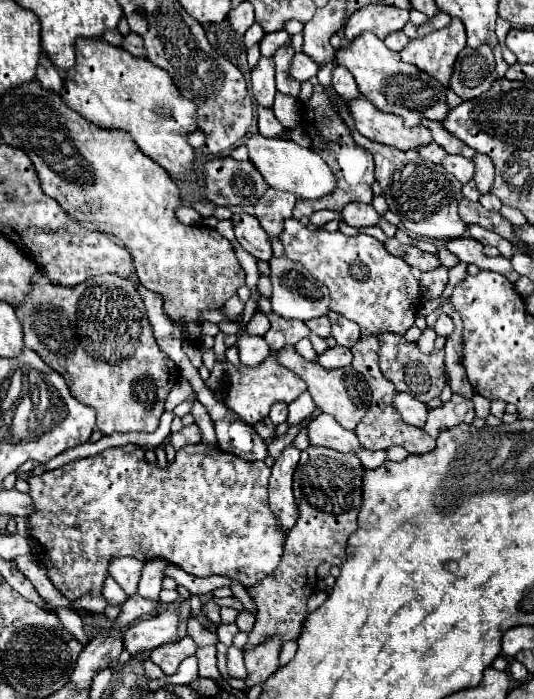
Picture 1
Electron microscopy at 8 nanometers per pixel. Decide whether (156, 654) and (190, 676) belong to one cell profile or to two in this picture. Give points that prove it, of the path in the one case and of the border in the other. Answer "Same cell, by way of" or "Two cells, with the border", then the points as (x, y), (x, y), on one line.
Two cells, with the border (165, 677), (175, 674), (182, 660), (194, 655)

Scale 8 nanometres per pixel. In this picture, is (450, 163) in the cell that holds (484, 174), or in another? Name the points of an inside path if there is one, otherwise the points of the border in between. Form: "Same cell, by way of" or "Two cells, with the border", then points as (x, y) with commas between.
Two cells, with the border (471, 159), (475, 166), (473, 180)

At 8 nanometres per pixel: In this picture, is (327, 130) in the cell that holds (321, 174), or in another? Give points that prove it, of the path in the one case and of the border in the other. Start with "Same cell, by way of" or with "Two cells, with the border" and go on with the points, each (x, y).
Two cells, with the border (332, 191), (333, 187), (336, 187), (336, 179), (333, 177), (332, 170), (320, 158), (320, 155), (311, 151), (311, 148)

